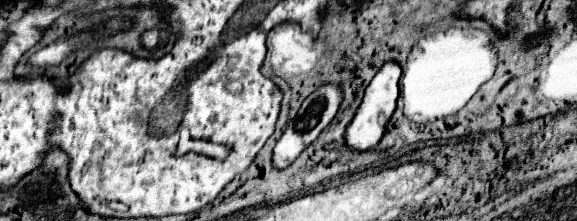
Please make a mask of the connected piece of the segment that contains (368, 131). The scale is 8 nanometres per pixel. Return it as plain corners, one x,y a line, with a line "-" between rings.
386,63
376,75
374,79
370,81
370,85
366,87
366,93
364,93
364,99
360,103
360,107
356,109
356,115
354,119
348,123
346,131
344,131
344,141
346,141
346,147
350,151
368,151
368,149
374,149
384,133
386,133
386,125
396,109
396,101
398,101
398,79
400,79
400,67
398,63

